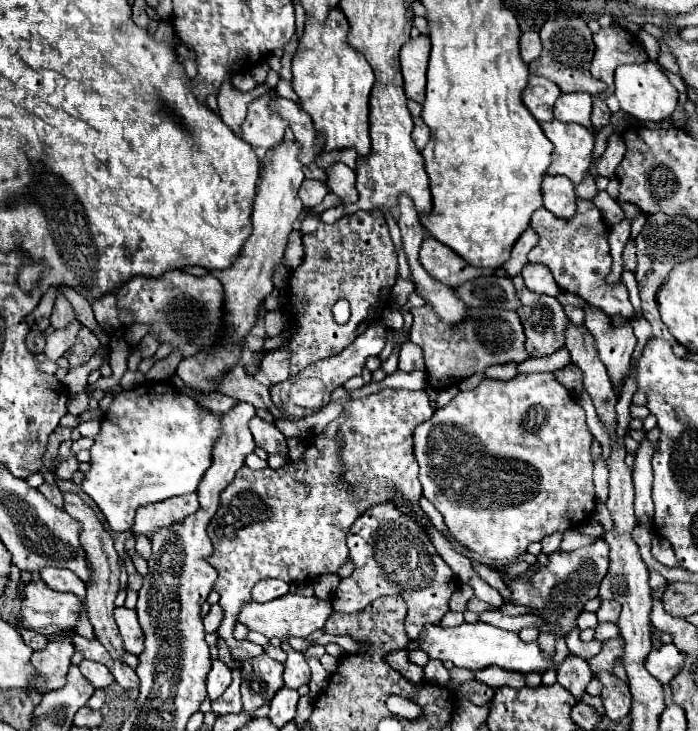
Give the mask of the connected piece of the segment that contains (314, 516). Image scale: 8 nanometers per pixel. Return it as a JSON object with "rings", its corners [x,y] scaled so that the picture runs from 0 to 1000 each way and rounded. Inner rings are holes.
{"rings":[[[484,529],[476,538],[476,549],[484,549],[499,568],[496,576],[484,584],[479,598],[467,592],[453,595],[436,617],[436,628],[415,631],[401,642],[372,642],[361,644],[352,636],[341,644],[335,658],[318,672],[315,694],[301,713],[301,737],[307,743],[307,756],[301,773],[312,781],[307,808],[315,811],[315,828],[321,830],[321,850],[312,858],[312,866],[321,871],[332,896],[344,903],[364,900],[378,888],[358,877],[338,876],[332,863],[338,855],[335,841],[341,830],[355,825],[361,817],[361,803],[384,789],[404,792],[410,798],[441,798],[464,784],[481,784],[499,767],[496,726],[501,718],[533,691],[550,685],[576,683],[587,688],[590,699],[605,705],[602,680],[605,663],[599,658],[599,631],[593,625],[593,587],[613,576],[622,565],[616,557],[613,535],[573,535],[573,532],[547,532],[519,546],[501,543],[493,529]],[[484,595],[493,601],[493,611],[484,609]]]}

